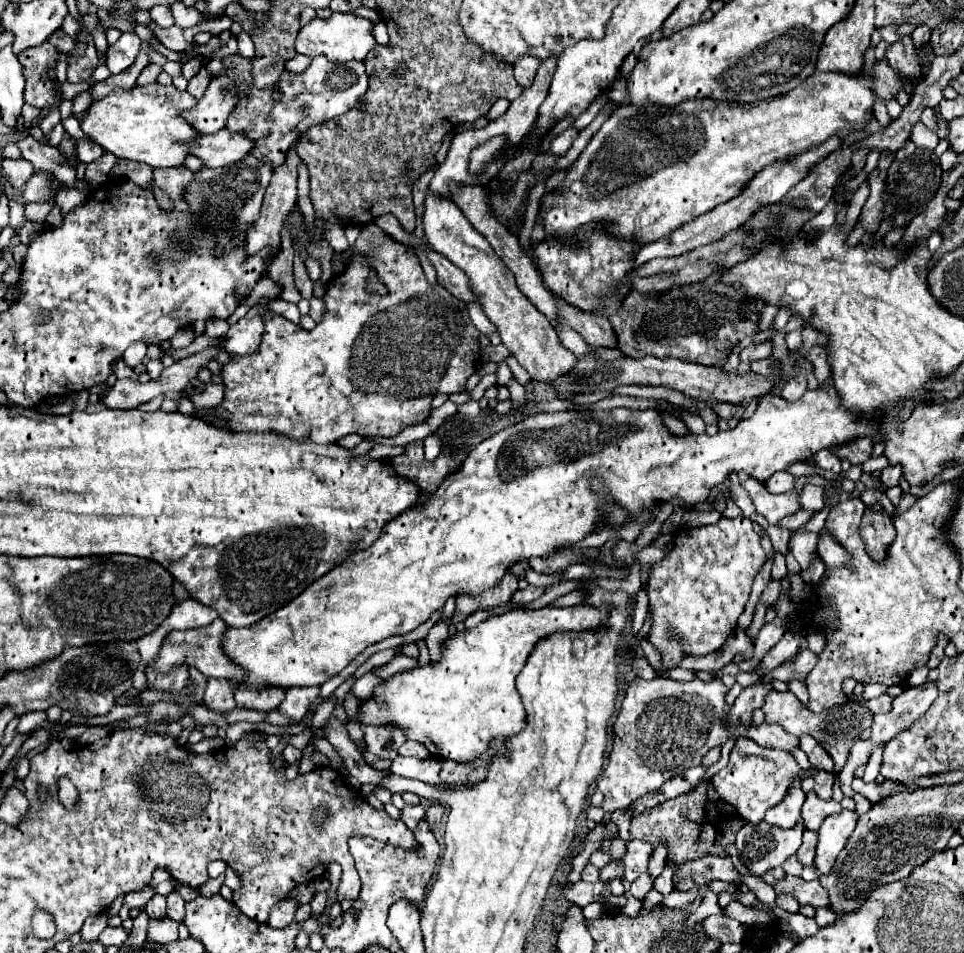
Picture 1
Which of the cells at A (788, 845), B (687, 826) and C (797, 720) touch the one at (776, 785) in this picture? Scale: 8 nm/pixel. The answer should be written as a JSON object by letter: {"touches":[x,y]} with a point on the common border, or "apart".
{"A":{"touches":[754,823]},"B":{"touches":[717,791]},"C":"apart"}

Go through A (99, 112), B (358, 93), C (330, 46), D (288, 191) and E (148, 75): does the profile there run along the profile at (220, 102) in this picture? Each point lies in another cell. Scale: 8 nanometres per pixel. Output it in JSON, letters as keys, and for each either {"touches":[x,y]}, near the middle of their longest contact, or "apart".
{"A":{"touches":[188,122]},"B":{"touches":[232,112]},"C":"apart","D":"apart","E":"apart"}

